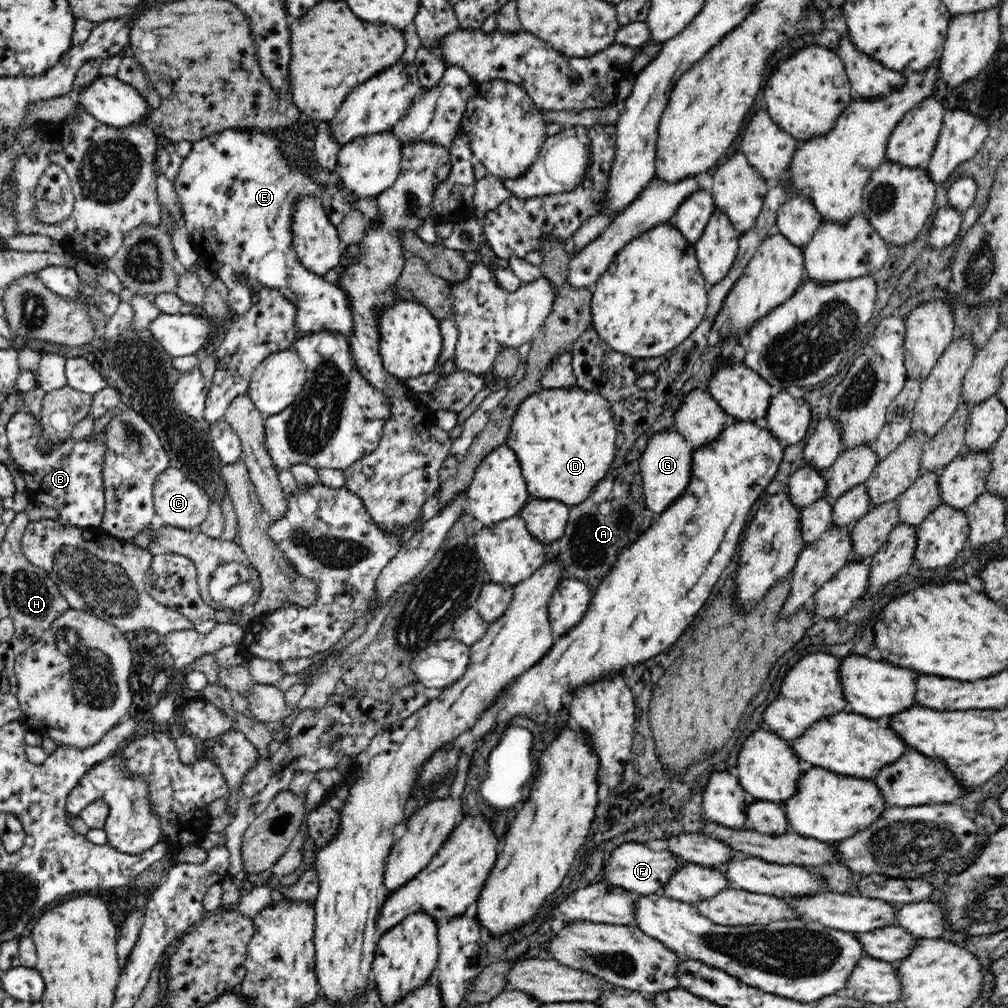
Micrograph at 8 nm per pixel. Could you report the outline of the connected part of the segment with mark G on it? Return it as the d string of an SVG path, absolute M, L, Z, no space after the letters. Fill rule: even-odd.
M660 432L648 440L648 446L640 457L640 470L646 505L655 517L678 502L688 488L692 478L694 452L692 445L677 432Z

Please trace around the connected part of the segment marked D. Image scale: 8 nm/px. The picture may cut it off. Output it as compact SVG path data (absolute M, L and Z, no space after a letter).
M580 388L544 389L528 396L515 412L507 445L516 453L528 493L538 500L556 500L572 508L588 500L594 487L610 470L616 456L616 428L610 404L600 394L583 392Z

